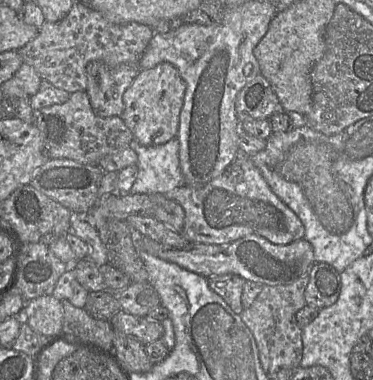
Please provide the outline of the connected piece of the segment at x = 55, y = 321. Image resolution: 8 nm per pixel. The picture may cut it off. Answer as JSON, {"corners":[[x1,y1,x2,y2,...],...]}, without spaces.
{"corners":[[44,295,27,301,16,317,26,322,36,333,45,339,52,338,62,331,63,309,61,301,53,295]]}

